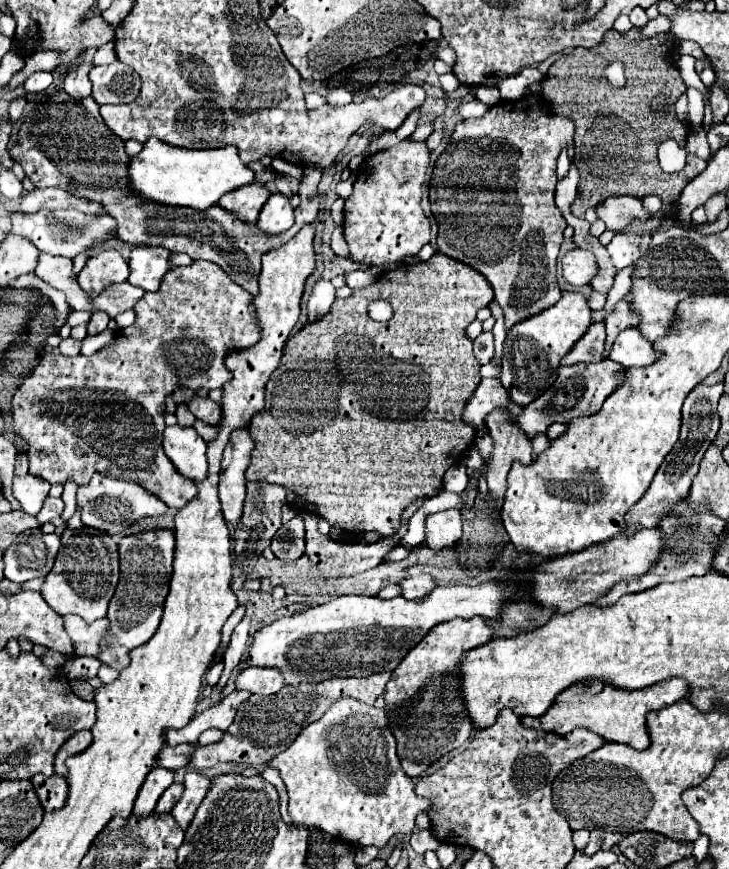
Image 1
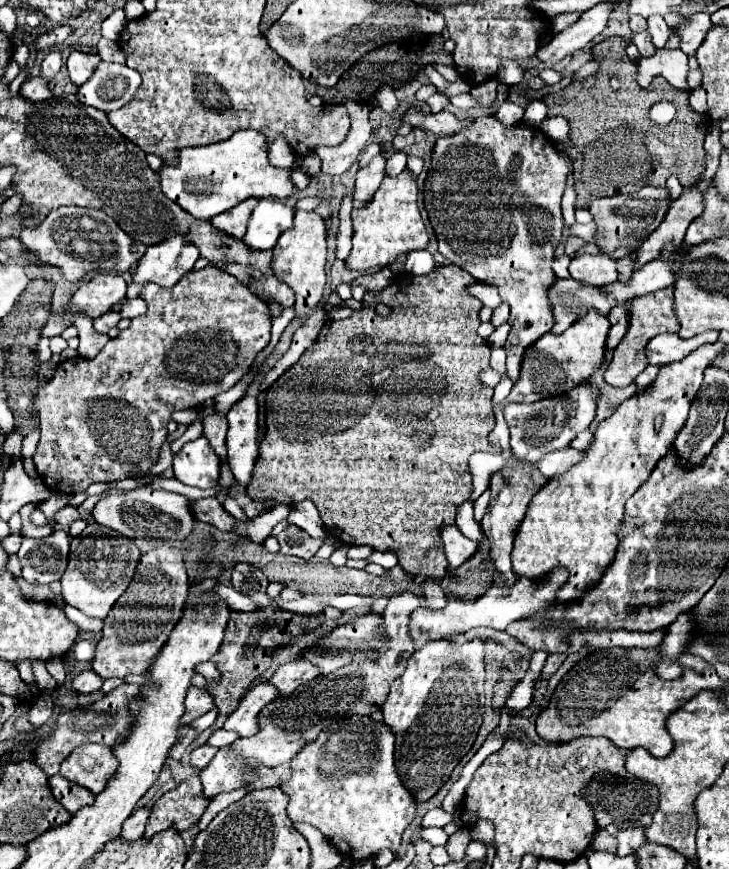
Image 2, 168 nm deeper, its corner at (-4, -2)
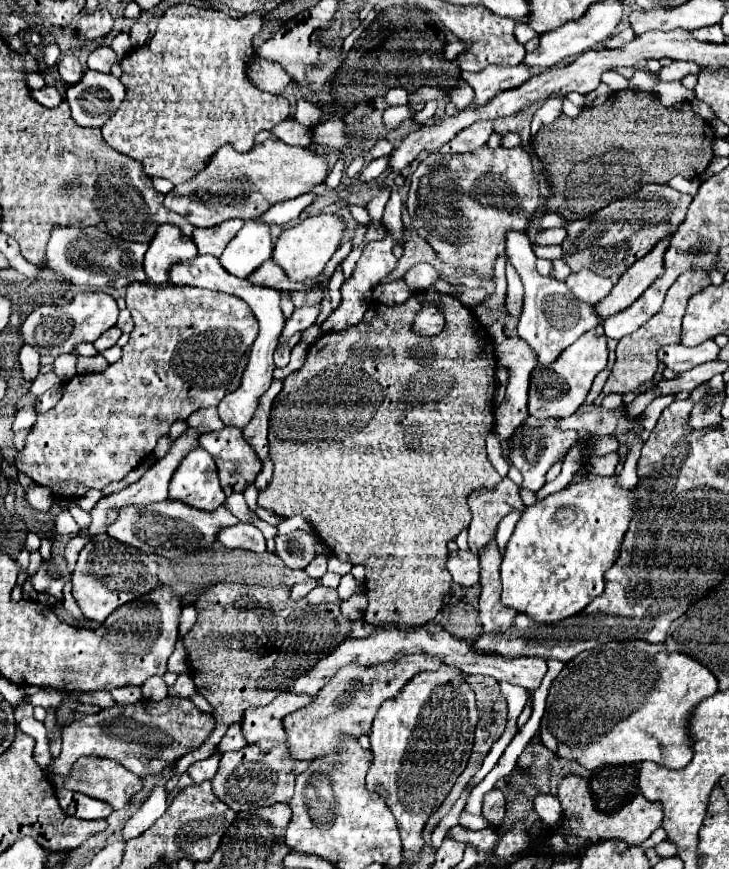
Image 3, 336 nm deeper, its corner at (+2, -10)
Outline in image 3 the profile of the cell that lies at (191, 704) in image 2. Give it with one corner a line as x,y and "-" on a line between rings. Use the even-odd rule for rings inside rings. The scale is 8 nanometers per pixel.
165,697
163,701
137,701
129,705
113,705
101,709
95,715
85,715
63,727
63,749
59,757
53,757
49,773
67,775
71,763
81,755
97,755
115,759
131,773
145,777
161,773
171,761
177,761
185,753
197,749
211,733
215,721
213,715
203,713
189,697

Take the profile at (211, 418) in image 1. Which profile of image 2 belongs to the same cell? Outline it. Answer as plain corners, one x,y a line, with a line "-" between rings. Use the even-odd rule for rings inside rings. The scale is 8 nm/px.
207,415
203,419
203,435
209,439
211,447
219,455
221,461
227,461
227,451
225,451
225,415

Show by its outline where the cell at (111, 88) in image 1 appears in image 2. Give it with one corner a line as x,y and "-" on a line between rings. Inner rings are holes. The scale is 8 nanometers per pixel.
101,61
93,75
79,87
77,99
105,113
129,103
141,85
141,75
119,63

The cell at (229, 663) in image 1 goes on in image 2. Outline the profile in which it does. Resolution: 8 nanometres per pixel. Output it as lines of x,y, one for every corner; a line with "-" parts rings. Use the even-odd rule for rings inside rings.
213,709
213,711
209,711
209,713
205,713
203,717
199,717
199,719
195,719
193,723
191,723
191,729
195,729
195,735
201,735
213,721
215,721
215,717
217,717
217,709

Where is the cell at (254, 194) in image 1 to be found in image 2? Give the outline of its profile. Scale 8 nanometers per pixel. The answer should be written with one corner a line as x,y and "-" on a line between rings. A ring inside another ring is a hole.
247,199
245,203
239,203
237,207
213,217
211,225
229,237
243,239
243,235
247,231
247,221
249,221
255,205
257,205
257,199

